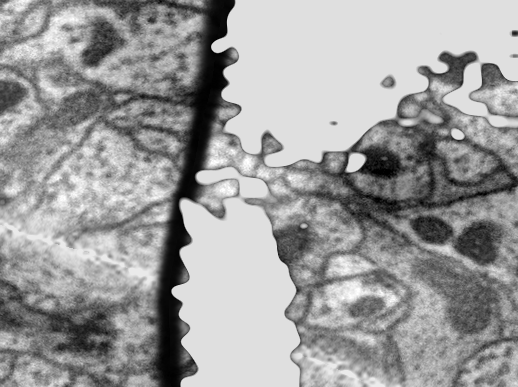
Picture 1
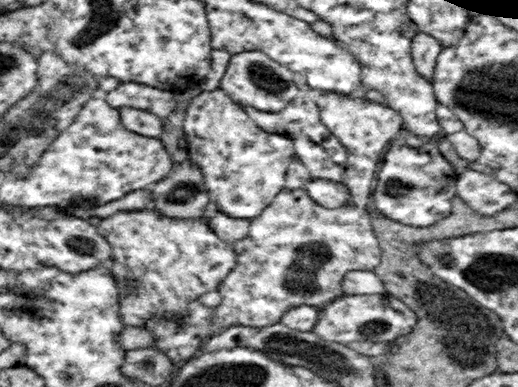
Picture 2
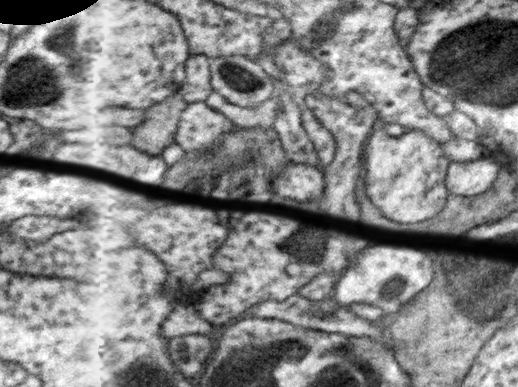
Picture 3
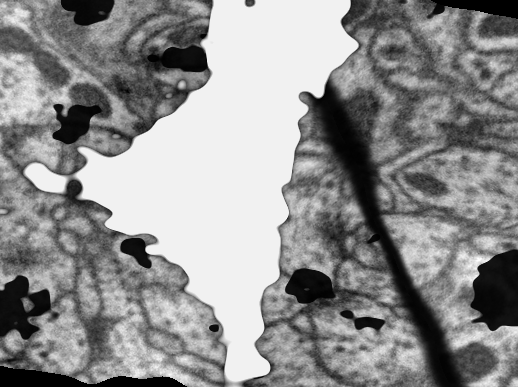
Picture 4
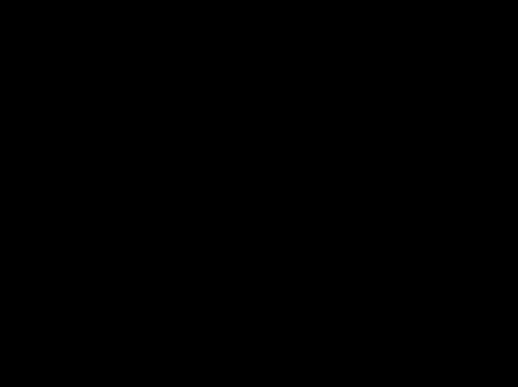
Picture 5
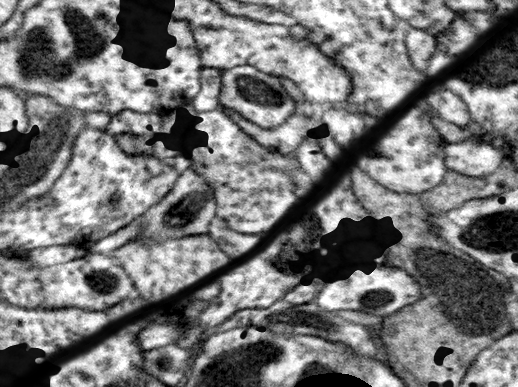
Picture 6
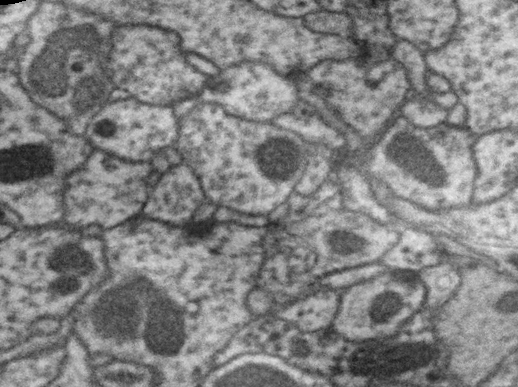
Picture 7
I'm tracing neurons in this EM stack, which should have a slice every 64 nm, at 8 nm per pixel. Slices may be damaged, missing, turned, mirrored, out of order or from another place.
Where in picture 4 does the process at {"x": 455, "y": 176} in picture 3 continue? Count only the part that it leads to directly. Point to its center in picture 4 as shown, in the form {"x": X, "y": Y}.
{"x": 40, "y": 153}

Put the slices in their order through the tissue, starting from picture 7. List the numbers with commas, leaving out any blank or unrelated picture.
7, 4, 1, 2, 6, 3

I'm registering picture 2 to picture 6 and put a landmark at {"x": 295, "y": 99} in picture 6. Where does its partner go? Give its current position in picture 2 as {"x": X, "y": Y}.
{"x": 296, "y": 86}

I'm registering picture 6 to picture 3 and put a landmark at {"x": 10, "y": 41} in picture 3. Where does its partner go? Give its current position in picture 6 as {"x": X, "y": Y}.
{"x": 18, "y": 6}

